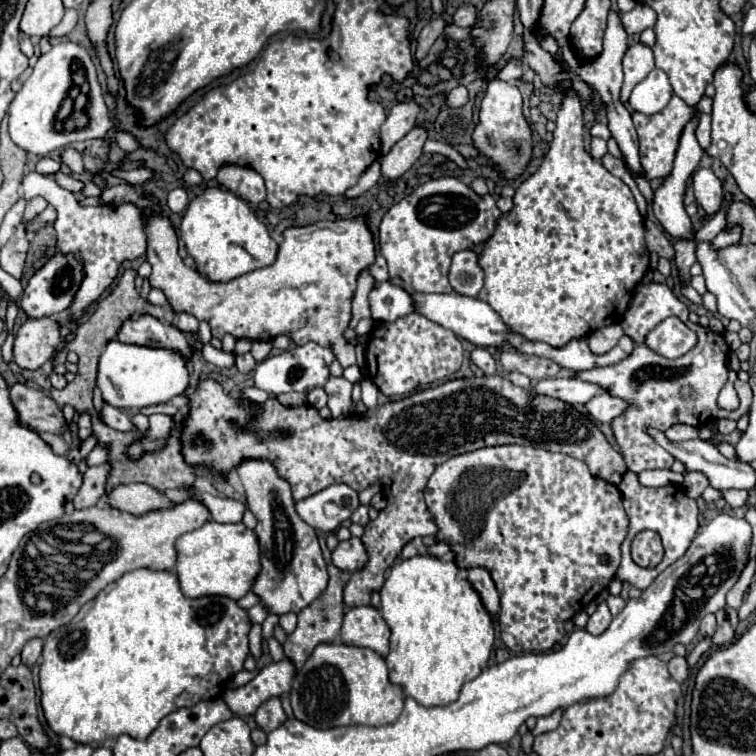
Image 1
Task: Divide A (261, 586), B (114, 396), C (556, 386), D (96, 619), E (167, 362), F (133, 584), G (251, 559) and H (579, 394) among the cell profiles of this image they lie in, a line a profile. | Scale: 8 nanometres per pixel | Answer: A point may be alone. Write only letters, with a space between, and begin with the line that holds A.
A
B E
C H
D F
G

